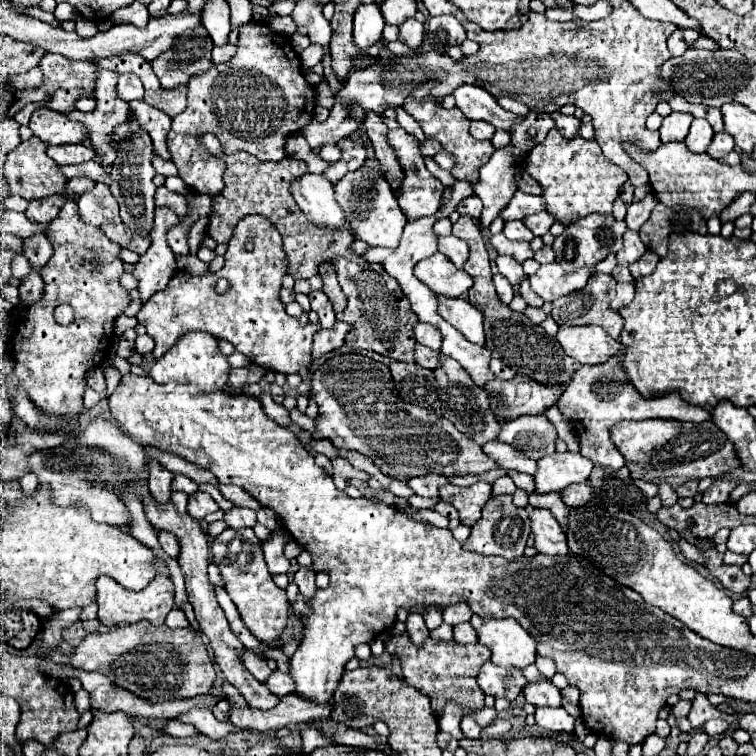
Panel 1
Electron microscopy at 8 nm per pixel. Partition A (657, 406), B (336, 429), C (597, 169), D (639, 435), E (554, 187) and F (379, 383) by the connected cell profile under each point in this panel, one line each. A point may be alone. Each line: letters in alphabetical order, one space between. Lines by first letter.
A
B F
C E
D

